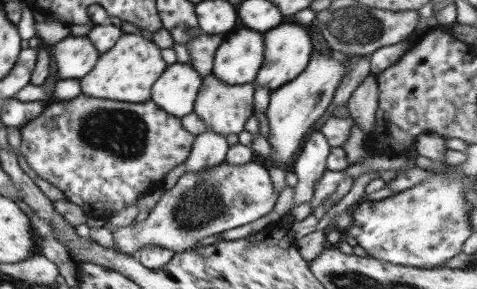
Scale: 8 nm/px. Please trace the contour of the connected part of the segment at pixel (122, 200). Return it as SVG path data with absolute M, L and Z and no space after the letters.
M86 95L48 102L34 119L19 130L18 151L37 177L53 184L66 202L81 207L87 217L106 220L137 202L140 195L161 188L163 177L188 158L195 137L184 131L180 118L163 112L152 100L120 103L106 99L86 99Z

